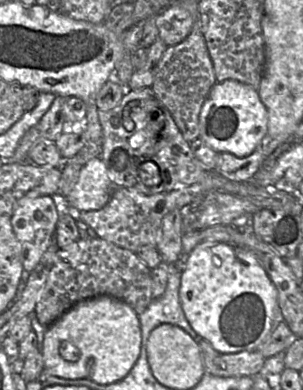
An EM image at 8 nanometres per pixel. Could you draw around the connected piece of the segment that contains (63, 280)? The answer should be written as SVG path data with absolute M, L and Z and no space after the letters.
M80 238L57 252L33 313L43 326L49 327L75 303L98 295L122 300L140 315L153 300L151 268L130 250L101 238Z

